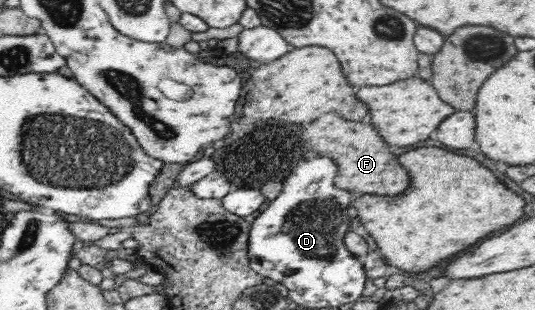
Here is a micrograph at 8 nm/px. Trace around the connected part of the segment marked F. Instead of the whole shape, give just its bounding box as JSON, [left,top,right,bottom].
[303,113,411,195]

